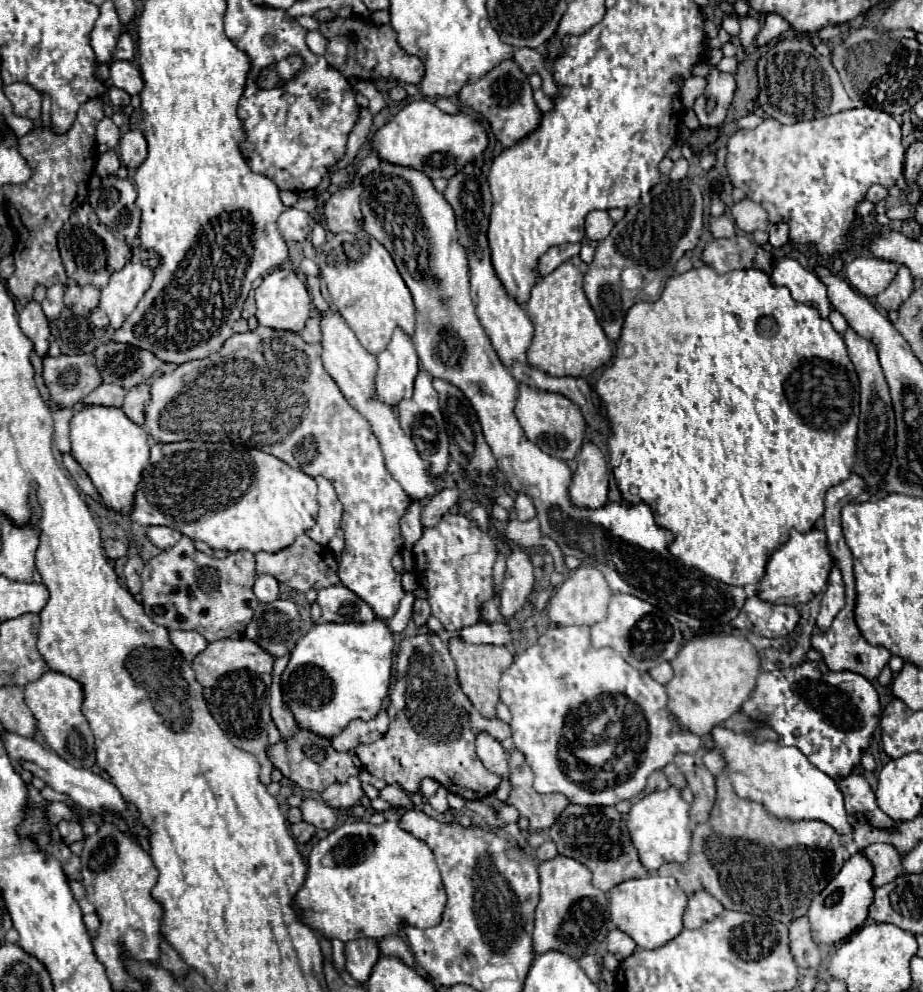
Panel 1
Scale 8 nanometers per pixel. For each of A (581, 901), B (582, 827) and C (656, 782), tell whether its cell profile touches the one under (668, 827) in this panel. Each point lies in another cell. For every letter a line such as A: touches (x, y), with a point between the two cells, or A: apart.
A: apart
B: touches (634, 846)
C: touches (656, 789)

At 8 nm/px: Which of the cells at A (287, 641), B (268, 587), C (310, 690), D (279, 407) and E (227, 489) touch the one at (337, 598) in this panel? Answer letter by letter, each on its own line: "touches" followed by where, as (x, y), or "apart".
A: apart
B: apart
C: touches (347, 621)
D: touches (359, 597)
E: apart

